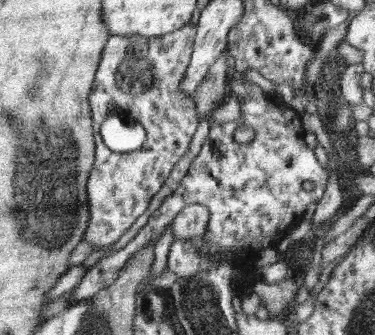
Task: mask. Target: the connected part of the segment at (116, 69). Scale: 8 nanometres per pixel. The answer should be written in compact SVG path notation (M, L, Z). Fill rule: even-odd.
M189 22L179 30L163 36L153 36L153 38L111 36L105 43L89 95L96 156L86 185L89 221L83 233L83 241L93 244L95 249L112 245L133 226L137 218L149 207L151 198L163 187L175 164L188 152L199 118L193 96L183 94L179 90L179 85L181 85L181 79L185 77L187 65L191 62L193 47L195 47L195 31L197 31L197 24ZM117 114L125 115L144 126L146 140L142 148L134 152L117 153L105 146L100 135L100 126L107 117Z

